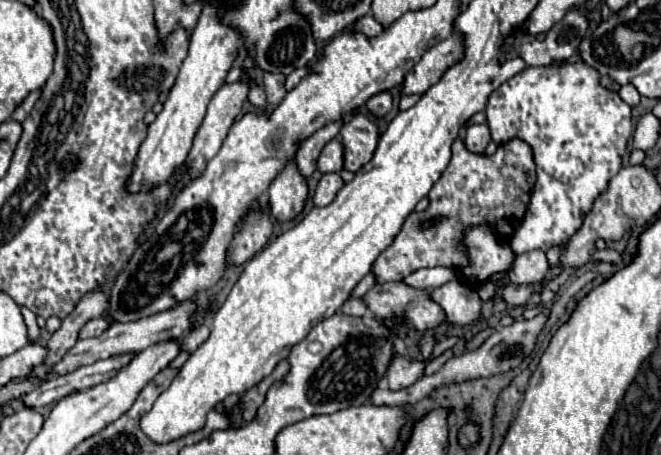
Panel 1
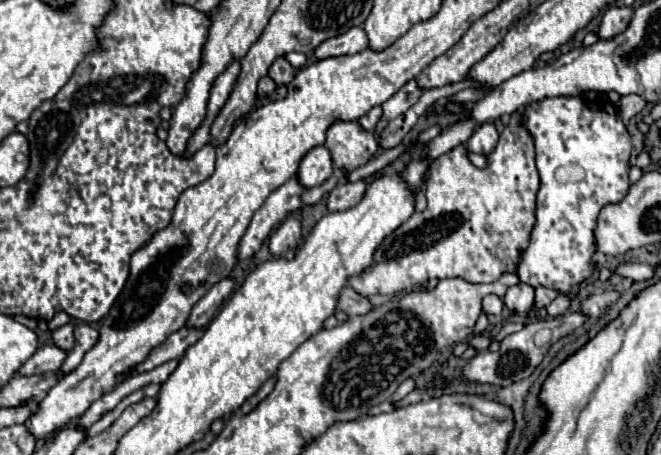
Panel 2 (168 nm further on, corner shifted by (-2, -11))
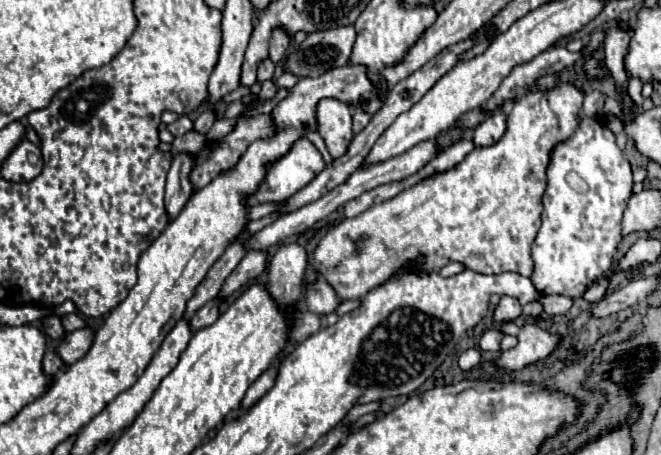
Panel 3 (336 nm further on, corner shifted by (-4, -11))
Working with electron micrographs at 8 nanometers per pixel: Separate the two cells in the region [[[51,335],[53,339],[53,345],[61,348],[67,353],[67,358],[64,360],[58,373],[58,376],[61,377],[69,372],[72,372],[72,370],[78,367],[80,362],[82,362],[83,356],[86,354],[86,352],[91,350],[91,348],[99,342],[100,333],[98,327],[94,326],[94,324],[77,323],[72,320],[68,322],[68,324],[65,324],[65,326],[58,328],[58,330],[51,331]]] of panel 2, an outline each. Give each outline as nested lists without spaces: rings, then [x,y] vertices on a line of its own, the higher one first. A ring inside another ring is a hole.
[[[70,321],[58,330],[51,331],[53,345],[61,348],[66,353],[70,353],[75,346],[75,321]]]
[[[76,322],[74,335],[75,346],[70,353],[67,353],[67,358],[64,360],[58,373],[60,377],[78,367],[86,352],[99,342],[100,333],[98,327],[94,326],[94,324]]]

